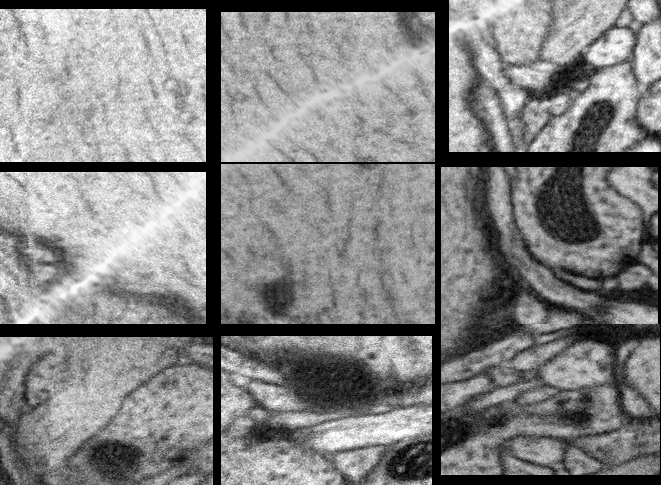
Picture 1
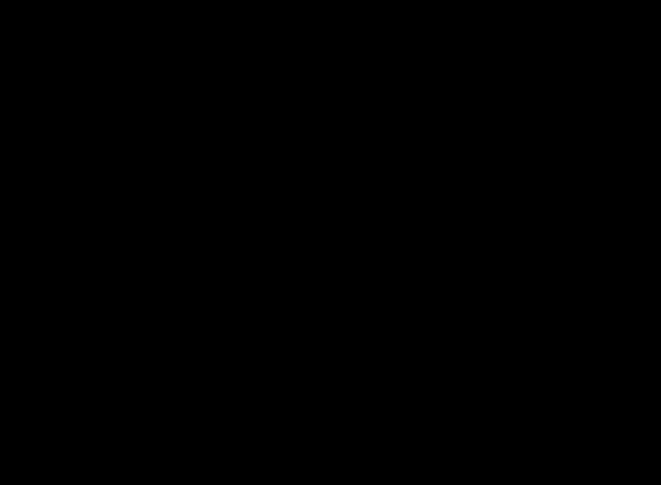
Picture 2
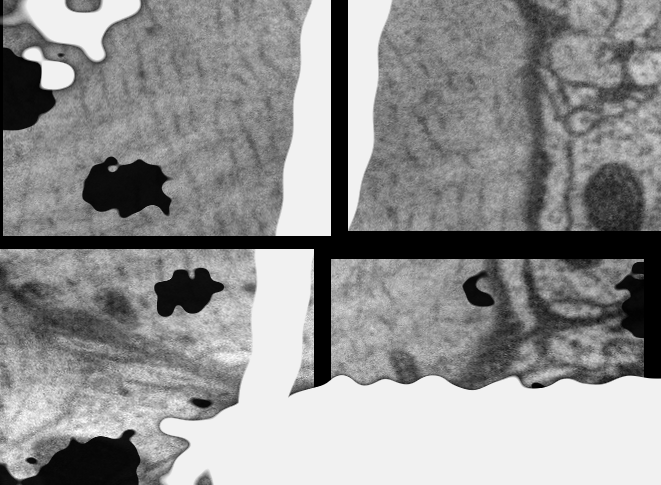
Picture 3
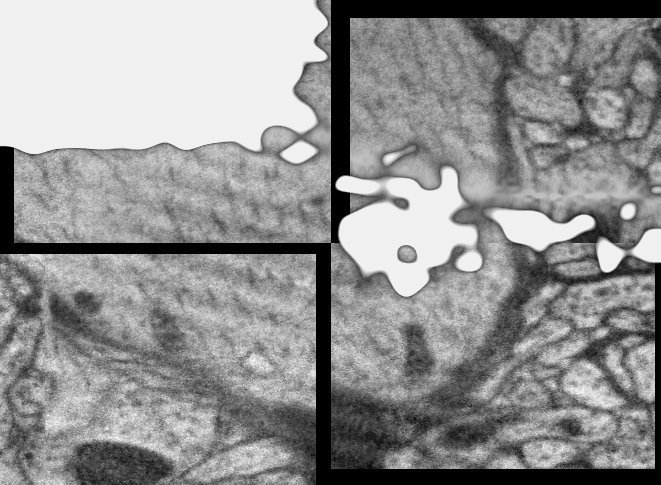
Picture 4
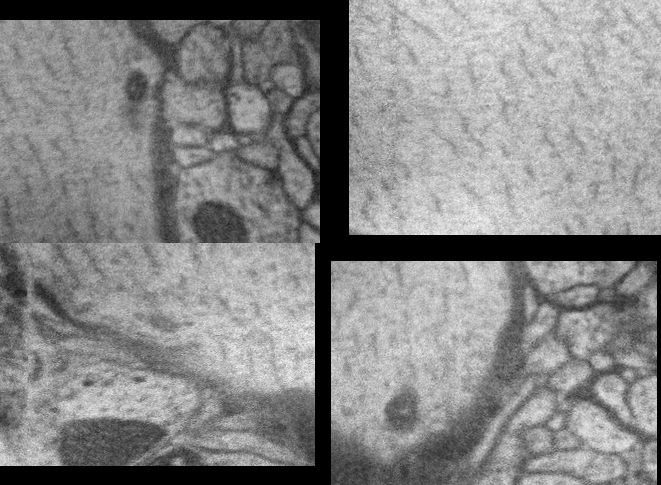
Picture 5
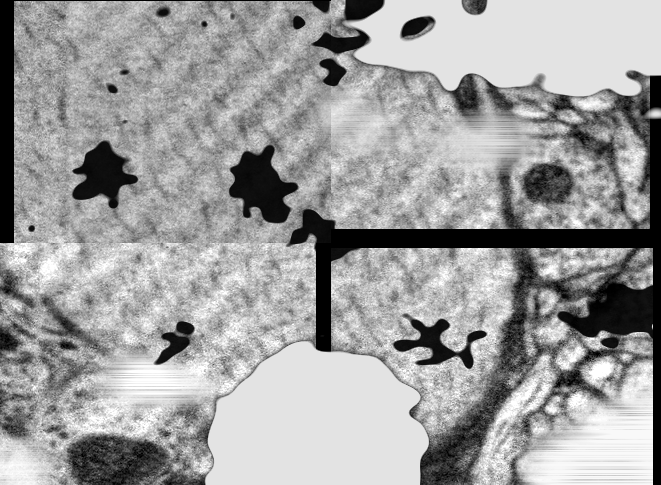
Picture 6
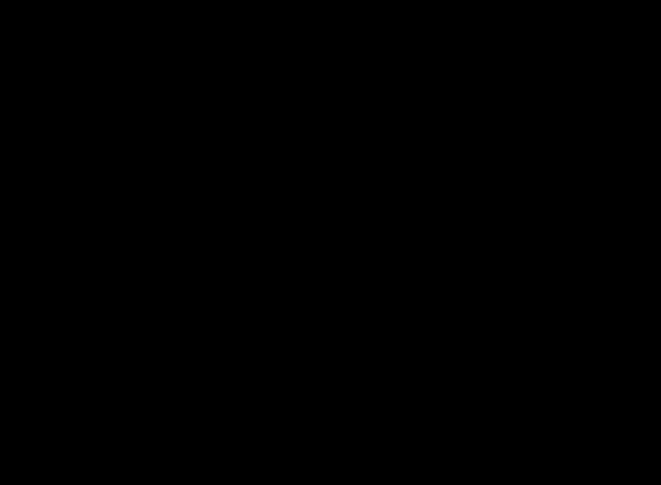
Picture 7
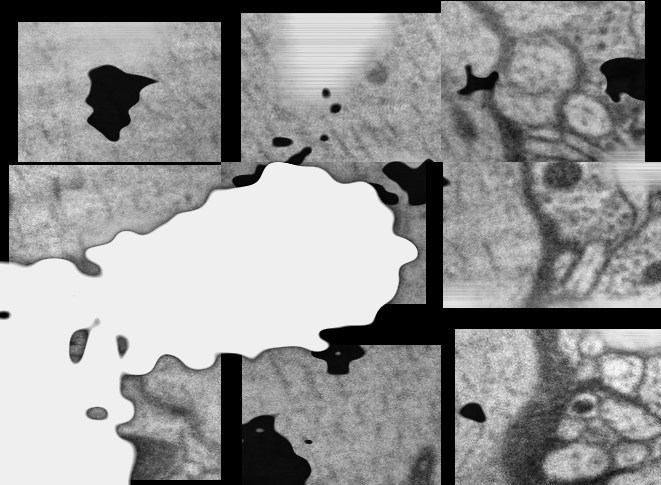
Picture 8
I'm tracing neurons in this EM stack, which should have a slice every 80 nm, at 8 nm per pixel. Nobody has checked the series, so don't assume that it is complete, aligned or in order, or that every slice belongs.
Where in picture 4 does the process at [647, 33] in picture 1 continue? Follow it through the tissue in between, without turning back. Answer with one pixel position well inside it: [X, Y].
[644, 110]

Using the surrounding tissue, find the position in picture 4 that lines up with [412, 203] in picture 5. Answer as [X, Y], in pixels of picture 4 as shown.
[89, 221]

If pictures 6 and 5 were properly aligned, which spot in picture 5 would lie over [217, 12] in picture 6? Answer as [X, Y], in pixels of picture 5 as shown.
[562, 0]

